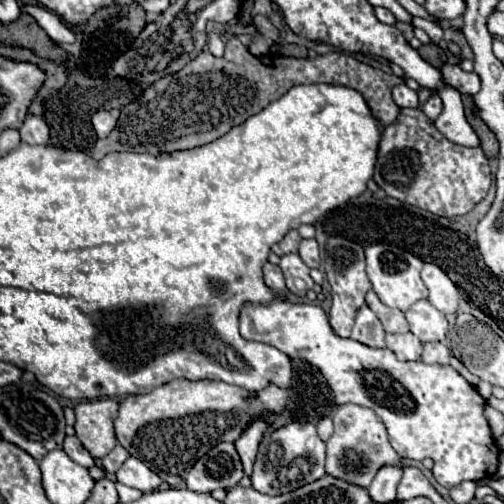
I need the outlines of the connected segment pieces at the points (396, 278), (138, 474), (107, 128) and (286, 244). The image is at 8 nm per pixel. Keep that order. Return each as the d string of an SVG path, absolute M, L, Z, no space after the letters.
M370 244L366 248L366 274L372 282L374 292L378 294L380 302L384 302L390 308L398 308L406 312L414 302L428 296L428 290L424 282L420 280L420 270L424 262L414 256L412 252L406 252L394 244Z
M130 456L120 466L120 470L116 472L116 480L130 486L130 488L138 488L142 492L154 492L162 484L158 474L154 474L142 460L138 460L134 456Z
M102 110L102 112L94 114L92 126L94 126L98 138L106 138L112 132L112 128L116 126L118 116L120 116L120 110Z
M290 230L272 250L278 254L278 256L284 256L284 254L292 254L298 250L298 244L300 244L300 234L296 230Z

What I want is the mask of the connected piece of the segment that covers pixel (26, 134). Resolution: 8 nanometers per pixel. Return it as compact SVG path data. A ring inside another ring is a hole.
M30 114L26 118L26 122L22 124L20 136L22 136L22 142L26 142L26 144L48 144L50 142L48 124L34 114Z

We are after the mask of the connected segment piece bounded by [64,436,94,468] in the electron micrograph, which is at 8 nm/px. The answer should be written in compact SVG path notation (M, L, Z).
M68 436L64 440L64 452L84 468L92 468L94 466L94 458L90 456L90 452L82 446L82 442L76 436Z

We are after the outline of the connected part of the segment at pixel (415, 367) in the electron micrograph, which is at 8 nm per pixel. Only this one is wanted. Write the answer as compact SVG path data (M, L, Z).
M276 292L274 298L272 298L272 302L268 302L268 304L244 304L244 306L242 306L242 310L240 310L240 334L242 334L244 340L270 344L270 346L282 350L284 354L288 354L290 358L300 358L300 360L306 360L306 362L314 364L314 366L324 374L324 378L328 380L328 386L330 386L332 392L334 392L334 402L336 402L338 406L342 406L342 404L358 404L358 406L372 408L372 410L380 416L380 420L382 420L384 426L386 426L388 440L390 440L392 448L394 448L402 458L412 458L412 460L432 458L432 460L434 460L432 474L434 474L434 478L436 478L438 484L442 484L442 486L446 486L446 488L452 488L452 486L456 486L456 484L460 484L460 482L464 482L464 480L482 480L482 478L488 478L488 476L492 476L492 474L496 472L496 466L498 466L498 448L496 448L496 444L494 444L494 440L492 440L490 426L488 426L488 422L486 422L486 418L484 418L484 414L482 414L484 400L480 398L480 394L478 394L452 366L428 366L428 364L424 364L424 362L400 362L400 360L394 356L394 352L388 350L388 348L370 348L370 346L364 346L364 344L360 344L360 342L356 342L356 340L340 338L340 336L336 336L334 330L330 328L328 316L326 316L326 312L324 312L320 306L314 306L314 304L294 304L294 302L290 302L290 300L288 300L284 294L280 294L280 292Z

